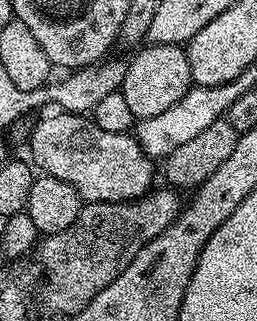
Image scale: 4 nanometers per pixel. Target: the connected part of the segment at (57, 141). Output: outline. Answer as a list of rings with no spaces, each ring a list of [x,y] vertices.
[[[57,111],[56,116],[44,116],[35,121],[32,136],[29,138],[27,147],[32,148],[30,160],[43,175],[62,178],[62,182],[70,182],[74,190],[78,190],[81,201],[90,204],[121,204],[127,200],[139,200],[153,191],[152,164],[153,157],[147,156],[140,149],[140,143],[133,135],[123,132],[122,134],[110,134],[110,130],[102,130],[87,115],[75,112]]]

